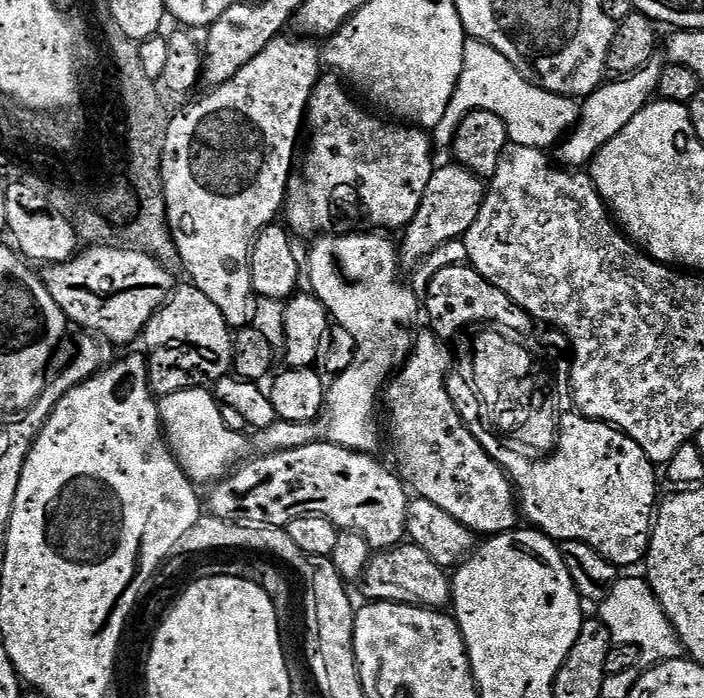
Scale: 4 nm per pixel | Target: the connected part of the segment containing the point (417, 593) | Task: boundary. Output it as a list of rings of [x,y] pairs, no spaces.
[[[401,542],[394,548],[377,551],[368,560],[362,577],[364,600],[378,604],[409,604],[415,608],[444,610],[452,599],[449,573],[426,550],[411,542]]]

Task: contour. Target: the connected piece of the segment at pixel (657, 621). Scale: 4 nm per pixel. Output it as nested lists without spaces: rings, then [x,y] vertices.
[[[627,576],[617,580],[614,590],[610,590],[607,598],[598,605],[598,619],[608,627],[615,643],[638,646],[647,659],[649,656],[649,661],[681,659],[680,640],[647,579],[640,577],[639,580],[636,576]]]

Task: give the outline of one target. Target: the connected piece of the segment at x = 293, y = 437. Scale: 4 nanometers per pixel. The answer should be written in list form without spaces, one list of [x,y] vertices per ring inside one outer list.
[[[352,230],[347,234],[321,235],[311,245],[311,293],[324,303],[329,317],[354,338],[356,357],[327,389],[324,424],[277,422],[269,428],[261,428],[252,440],[253,453],[285,452],[323,440],[355,452],[372,454],[377,451],[380,428],[376,425],[376,395],[379,392],[381,395],[386,381],[412,351],[416,308],[418,312],[417,293],[411,287],[400,285],[402,269],[397,245],[392,245],[384,236],[387,235],[376,230]]]

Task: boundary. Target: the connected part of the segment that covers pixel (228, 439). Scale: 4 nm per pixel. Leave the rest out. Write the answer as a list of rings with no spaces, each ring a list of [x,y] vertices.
[[[207,387],[175,392],[163,397],[159,405],[164,438],[176,461],[180,463],[180,469],[192,479],[193,484],[211,486],[223,480],[249,455],[249,437],[226,426],[226,418],[222,418],[222,407]]]

